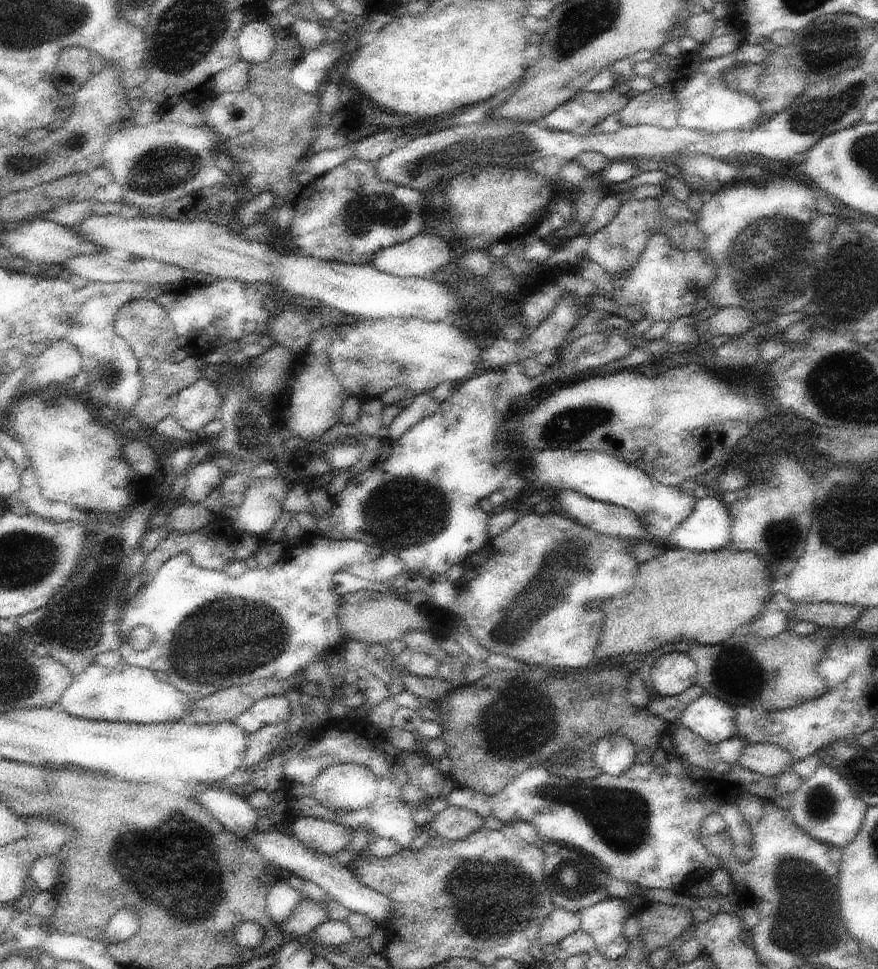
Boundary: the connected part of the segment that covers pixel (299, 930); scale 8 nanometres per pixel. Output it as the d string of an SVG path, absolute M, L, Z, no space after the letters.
M303 896L290 920L278 928L284 932L287 939L295 939L298 936L309 935L328 919L330 919L329 912L320 903L315 903L310 897Z

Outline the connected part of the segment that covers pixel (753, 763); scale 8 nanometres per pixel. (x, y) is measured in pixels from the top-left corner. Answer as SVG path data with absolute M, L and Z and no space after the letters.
M750 743L734 765L740 765L762 776L774 777L792 769L796 760L781 746L772 743Z

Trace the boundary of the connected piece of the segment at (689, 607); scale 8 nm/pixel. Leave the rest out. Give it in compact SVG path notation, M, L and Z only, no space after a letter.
M676 546L665 547L663 553L657 557L647 560L644 564L638 566L635 574L635 583L629 593L618 595L617 597L605 598L605 600L592 600L588 602L588 606L598 608L602 611L604 622L599 636L598 644L595 648L596 658L608 658L609 656L622 656L622 654L646 654L656 648L663 647L665 644L679 644L682 641L697 642L703 645L715 645L730 638L736 629L748 626L750 622L763 612L766 604L770 602L771 596L774 594L771 590L771 574L767 562L762 560L752 551L739 551L734 546L726 547L717 551L696 552L681 549Z

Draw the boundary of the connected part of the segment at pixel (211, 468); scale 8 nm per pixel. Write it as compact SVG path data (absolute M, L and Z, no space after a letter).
M200 458L196 468L187 474L187 482L182 482L186 500L194 504L203 504L204 499L210 496L210 493L219 484L222 484L224 478L226 478L226 474L213 459Z

